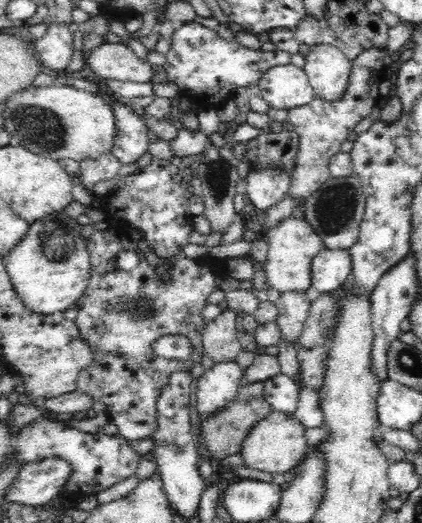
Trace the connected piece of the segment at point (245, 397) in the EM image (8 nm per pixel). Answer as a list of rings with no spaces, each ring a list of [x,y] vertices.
[[[244,382],[234,399],[229,401],[224,409],[212,416],[205,417],[201,422],[206,448],[210,451],[210,457],[222,460],[228,455],[239,453],[244,438],[251,432],[253,426],[272,412],[271,406],[265,400],[263,387],[263,382],[249,384]]]

